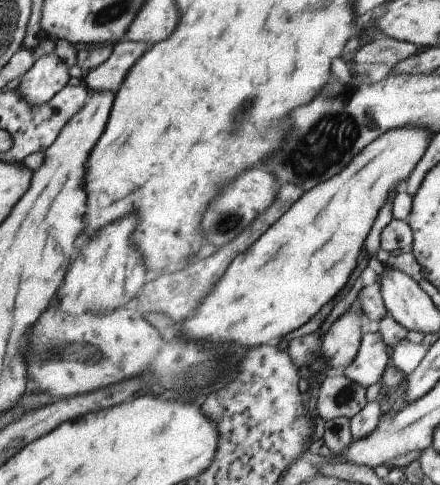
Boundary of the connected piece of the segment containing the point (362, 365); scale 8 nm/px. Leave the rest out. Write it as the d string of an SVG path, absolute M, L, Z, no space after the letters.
M368 332L363 335L359 354L344 370L344 373L356 383L370 387L380 383L384 371L392 361L388 355L387 343L383 335L378 332Z

